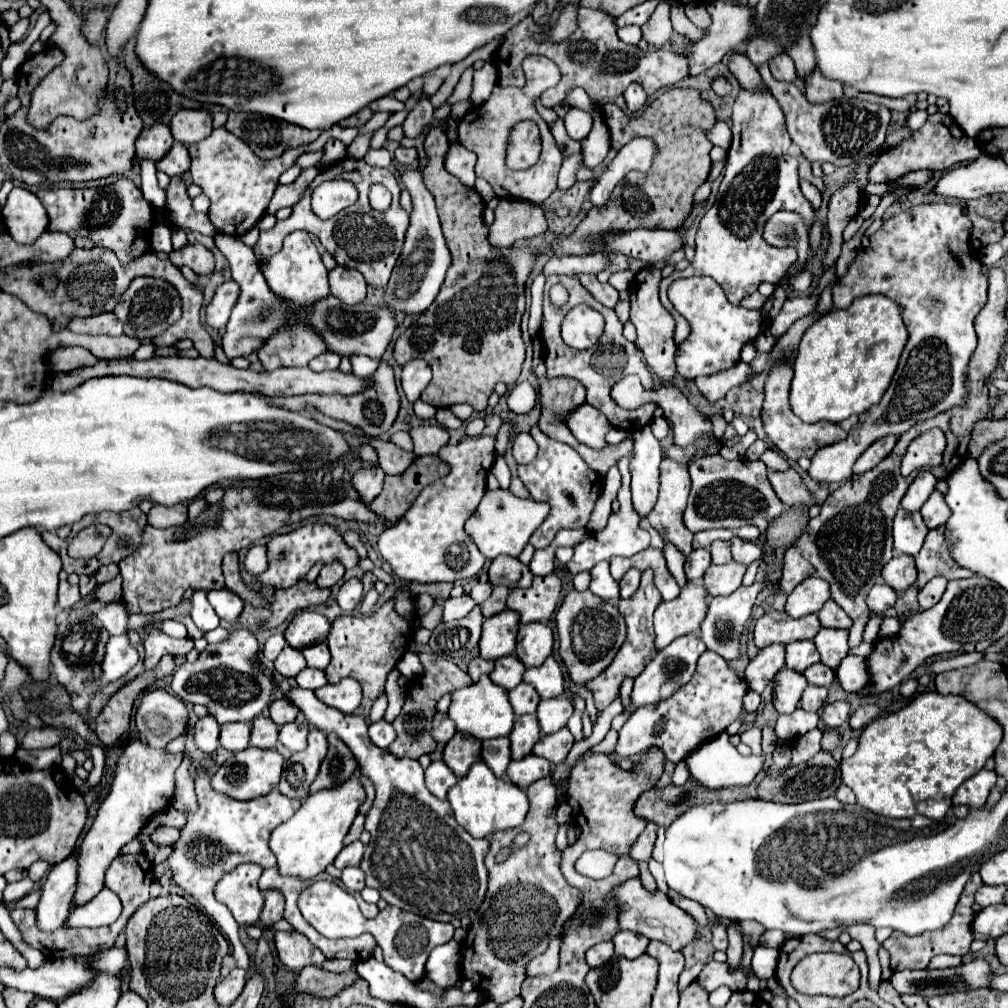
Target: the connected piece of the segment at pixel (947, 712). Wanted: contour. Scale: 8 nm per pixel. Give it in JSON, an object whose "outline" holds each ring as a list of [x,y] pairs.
{"outline":[[[938,692],[918,694],[906,708],[876,718],[868,726],[864,726],[858,738],[856,754],[840,762],[842,782],[852,788],[852,792],[856,794],[856,802],[874,814],[888,818],[926,816],[932,820],[940,820],[952,808],[954,792],[960,788],[962,782],[984,768],[986,760],[996,752],[1000,738],[1002,730],[996,718],[980,712],[964,696],[944,696]]]}

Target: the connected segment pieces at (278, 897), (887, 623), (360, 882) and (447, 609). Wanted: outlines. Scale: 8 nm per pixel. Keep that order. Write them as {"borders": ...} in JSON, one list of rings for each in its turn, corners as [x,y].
{"borders":[[[[266,890],[264,898],[266,898],[266,904],[260,914],[260,920],[266,924],[272,924],[280,920],[284,914],[284,894],[280,894],[280,890]]],[[[897,617],[884,618],[879,634],[882,637],[892,637],[898,634],[900,628],[900,620]]],[[[352,866],[352,868],[344,868],[342,870],[342,882],[348,890],[362,890],[366,884],[364,884],[364,872],[358,868],[358,866]]],[[[462,594],[460,598],[448,598],[446,604],[444,604],[442,622],[450,622],[450,620],[464,618],[474,606],[476,606],[476,602],[468,594]]]]}

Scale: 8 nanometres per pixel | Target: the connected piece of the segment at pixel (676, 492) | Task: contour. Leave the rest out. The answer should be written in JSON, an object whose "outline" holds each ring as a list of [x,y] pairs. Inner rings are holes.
{"outline":[[[664,458],[660,464],[660,496],[652,514],[648,516],[652,528],[656,528],[664,542],[672,542],[684,556],[692,550],[692,532],[682,524],[682,512],[686,508],[690,492],[688,464],[678,464]]]}

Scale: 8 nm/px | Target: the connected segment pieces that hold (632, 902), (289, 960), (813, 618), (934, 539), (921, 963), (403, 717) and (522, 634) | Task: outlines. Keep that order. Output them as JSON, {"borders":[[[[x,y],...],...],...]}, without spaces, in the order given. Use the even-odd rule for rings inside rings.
{"borders":[[[[632,878],[632,880],[616,886],[612,890],[612,898],[618,904],[622,904],[622,906],[618,906],[618,926],[620,926],[620,930],[632,930],[632,932],[638,932],[638,934],[642,934],[650,940],[666,942],[674,950],[682,950],[682,948],[694,944],[700,938],[696,920],[688,912],[678,908],[664,892],[656,890],[652,894],[650,890],[646,890],[642,886],[640,878]]],[[[296,930],[276,932],[274,944],[280,962],[292,972],[300,972],[308,964],[322,964],[326,960],[324,954],[312,946],[304,934],[296,934]]],[[[770,610],[756,620],[754,642],[758,648],[764,648],[776,642],[790,644],[794,640],[812,640],[820,628],[822,626],[816,614],[808,614],[804,618],[788,618],[784,610]]],[[[934,528],[928,532],[926,542],[922,550],[916,554],[916,568],[918,568],[918,580],[916,588],[920,590],[928,580],[934,576],[944,576],[948,580],[968,578],[974,576],[974,572],[968,572],[960,568],[948,554],[948,546],[944,542],[944,528]]],[[[972,874],[968,884],[964,886],[964,892],[960,896],[960,902],[956,906],[956,912],[952,916],[952,920],[948,922],[948,926],[944,926],[944,930],[932,930],[932,932],[924,932],[918,936],[906,936],[900,932],[894,932],[882,946],[888,950],[890,954],[890,966],[892,970],[924,970],[930,962],[932,956],[936,954],[958,954],[964,956],[970,952],[970,944],[972,944],[972,920],[974,920],[974,912],[972,912],[972,904],[974,904],[974,894],[976,890],[982,886],[982,878],[980,874]]],[[[418,654],[420,662],[426,670],[424,676],[418,676],[406,686],[406,702],[402,706],[402,714],[392,722],[396,728],[396,740],[388,746],[388,752],[398,758],[418,760],[422,754],[430,754],[436,748],[436,740],[432,738],[432,718],[436,714],[436,702],[450,690],[457,690],[472,684],[466,672],[462,672],[454,662],[440,658],[436,654]]],[[[530,622],[528,626],[520,626],[516,656],[528,666],[540,666],[550,654],[554,646],[554,634],[550,626],[542,622]]]]}

